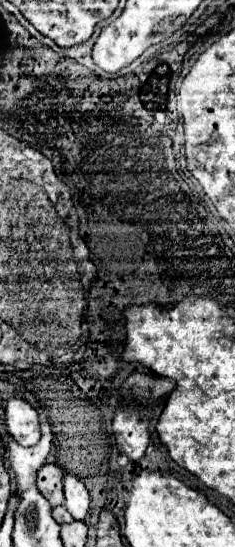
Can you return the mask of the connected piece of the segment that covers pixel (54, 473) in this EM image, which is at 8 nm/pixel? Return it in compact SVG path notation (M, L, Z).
M45 464L37 472L37 488L47 498L51 506L59 506L65 502L63 496L63 472L55 464Z

